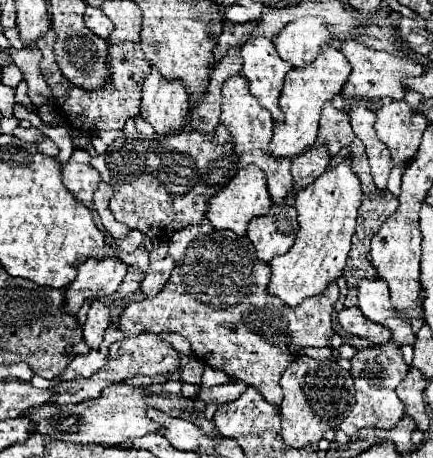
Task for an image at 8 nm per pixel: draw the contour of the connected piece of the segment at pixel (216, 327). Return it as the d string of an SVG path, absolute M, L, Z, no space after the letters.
M204 221L204 223L200 223L200 225L194 225L194 227L186 227L186 229L182 229L182 231L176 231L176 233L170 237L168 247L170 247L170 255L172 255L174 261L176 261L176 267L174 267L174 271L172 271L172 279L164 285L164 289L162 289L158 295L146 297L144 301L134 301L134 303L130 303L130 305L122 311L122 315L120 315L120 327L122 327L124 335L136 335L138 331L148 331L148 333L166 333L166 331L172 331L172 333L180 333L182 337L186 337L186 339L190 341L192 353L194 353L198 359L202 359L204 363L208 363L208 367L220 369L220 371L224 371L224 373L230 375L230 377L236 377L236 379L240 379L240 381L246 381L248 385L254 385L254 387L264 395L264 399L268 399L268 403L272 403L274 407L280 409L280 403L282 403L280 375L282 375L282 371L286 371L288 363L292 363L292 361L300 355L298 351L300 351L302 347L330 347L330 337L334 335L334 331L332 331L332 305L334 305L334 301L338 301L338 285L336 285L336 283L328 283L328 291L326 291L324 295L316 295L316 297L312 297L312 299L306 299L304 303L300 303L300 307L294 307L294 309L288 307L286 303L276 303L276 297L268 295L268 291L266 291L268 279L270 279L270 275L272 275L270 265L264 263L264 261L260 261L260 259L256 257L256 251L254 251L254 247L252 247L252 243L248 241L248 237L238 237L238 235L232 233L232 231L214 229L208 221Z

